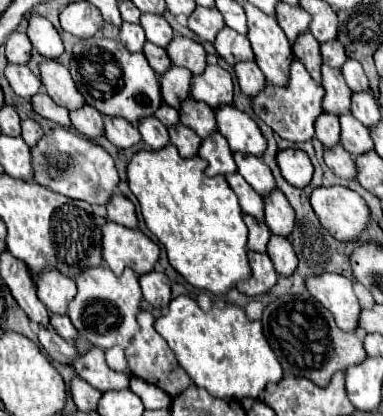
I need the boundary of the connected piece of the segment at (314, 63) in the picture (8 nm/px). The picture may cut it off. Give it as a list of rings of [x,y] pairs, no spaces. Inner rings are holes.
[[[307,31],[303,33],[295,43],[293,43],[293,53],[295,59],[301,61],[305,65],[305,69],[309,71],[309,75],[313,77],[313,81],[317,81],[321,85],[321,65],[323,65],[323,57],[319,53],[319,43],[317,39]]]

